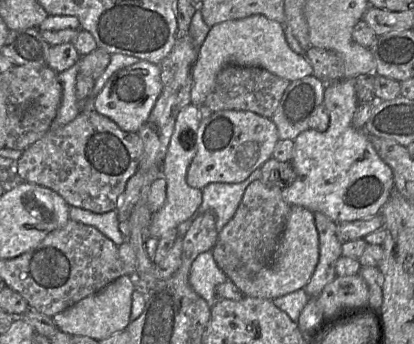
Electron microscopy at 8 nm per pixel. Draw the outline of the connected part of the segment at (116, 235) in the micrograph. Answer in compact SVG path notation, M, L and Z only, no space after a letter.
M70 207L69 217L70 220L95 227L108 239L113 241L116 246L120 246L126 241L125 236L119 230L117 210L98 214L78 207Z

